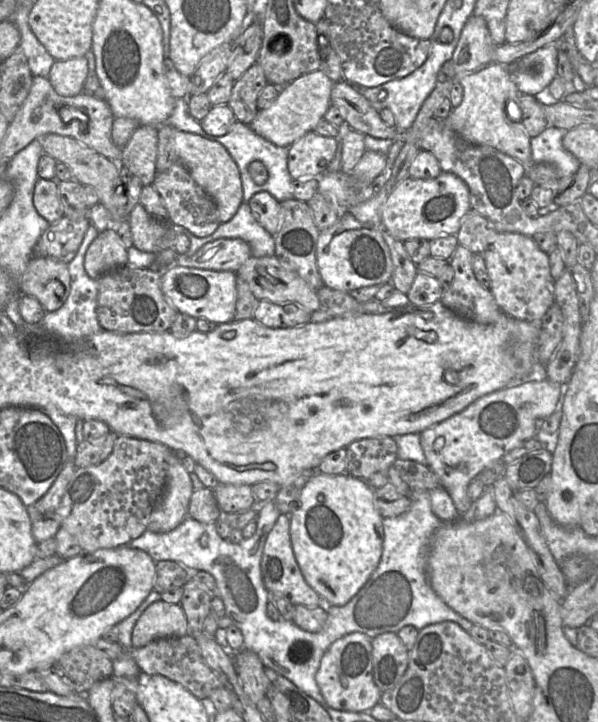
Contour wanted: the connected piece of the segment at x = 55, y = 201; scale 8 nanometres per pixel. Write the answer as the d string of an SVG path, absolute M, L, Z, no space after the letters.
M39 178L35 183L33 205L38 214L50 225L58 222L63 216L59 198L58 182Z

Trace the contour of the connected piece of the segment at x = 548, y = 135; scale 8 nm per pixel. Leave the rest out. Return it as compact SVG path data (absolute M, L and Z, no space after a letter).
M548 126L538 136L531 138L531 160L536 163L553 164L559 178L574 175L581 163L578 159L567 151L562 143L563 137L568 130Z

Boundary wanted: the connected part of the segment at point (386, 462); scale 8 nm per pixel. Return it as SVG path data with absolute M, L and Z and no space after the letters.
M392 437L365 438L352 442L346 447L346 453L346 473L368 480L398 459L398 446Z

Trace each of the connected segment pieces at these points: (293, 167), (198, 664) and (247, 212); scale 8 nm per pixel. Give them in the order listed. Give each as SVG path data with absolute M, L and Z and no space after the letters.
M314 131L296 140L288 149L288 171L293 180L318 178L336 155L338 141Z
M190 634L160 638L140 648L132 647L128 654L135 660L141 672L162 675L179 683L201 701L206 702L214 689L223 687L217 674L206 664L194 636Z
M243 202L232 219L220 223L218 228L209 236L196 237L186 228L176 226L176 235L184 234L190 240L190 247L185 254L194 255L203 245L220 238L241 239L251 249L254 257L270 257L275 255L274 236L270 235L255 219L248 202Z

